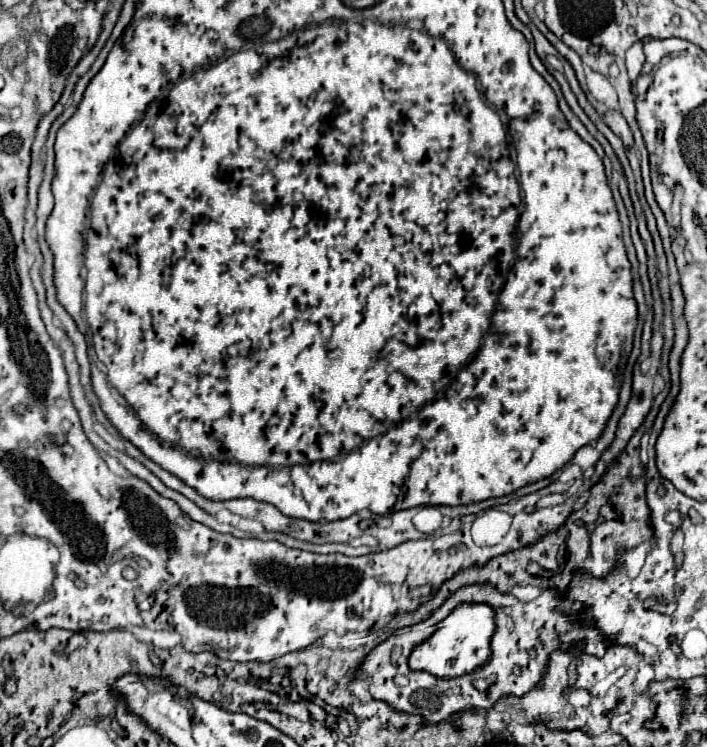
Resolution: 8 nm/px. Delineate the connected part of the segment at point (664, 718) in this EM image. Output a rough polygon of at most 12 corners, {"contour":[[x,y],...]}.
{"contour":[[683,689],[655,695],[655,715],[645,729],[679,725]]}

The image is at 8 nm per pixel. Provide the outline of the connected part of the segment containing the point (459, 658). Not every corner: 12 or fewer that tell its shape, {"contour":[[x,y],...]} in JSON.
{"contour":[[459,605],[409,657],[457,677],[487,661],[489,605]]}

